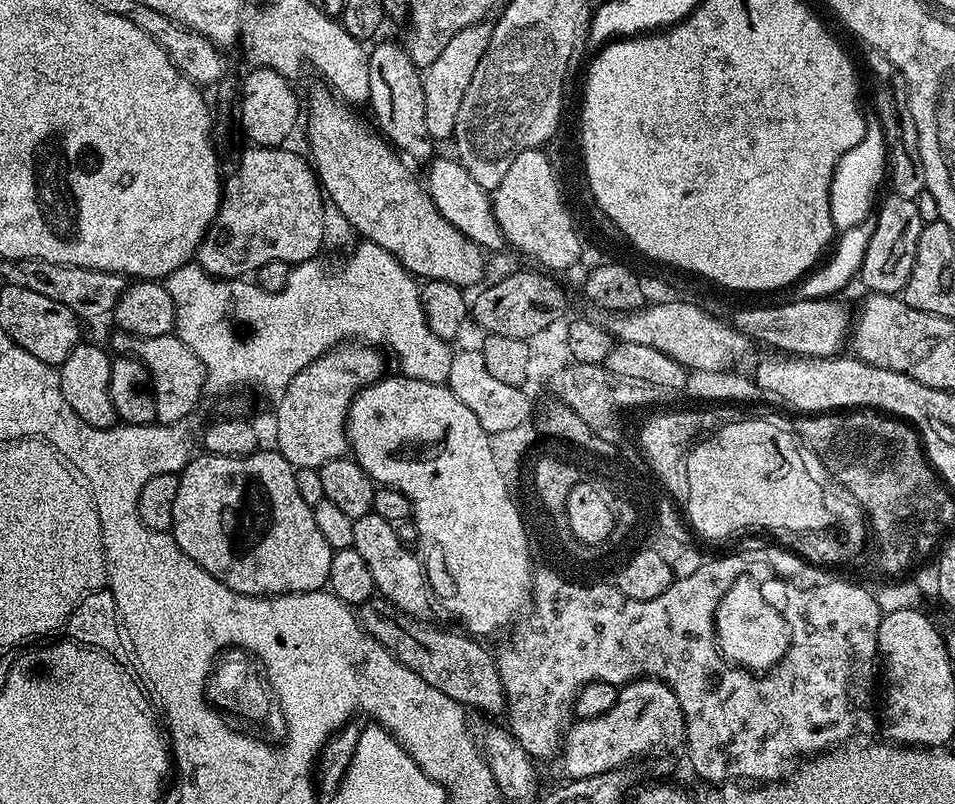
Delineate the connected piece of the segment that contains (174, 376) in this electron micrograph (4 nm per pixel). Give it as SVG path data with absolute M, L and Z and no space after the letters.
M175 334L167 336L146 336L135 341L134 355L146 366L152 386L152 397L156 403L156 420L161 425L177 424L192 416L200 395L205 395L208 371L203 362Z

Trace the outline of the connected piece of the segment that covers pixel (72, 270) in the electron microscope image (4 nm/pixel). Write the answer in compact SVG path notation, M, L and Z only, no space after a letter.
M21 260L18 268L22 275L22 283L38 294L46 294L46 298L54 298L54 302L62 302L81 321L96 320L99 316L115 313L116 304L126 287L125 277L117 272L79 268L69 264L47 264L44 260Z

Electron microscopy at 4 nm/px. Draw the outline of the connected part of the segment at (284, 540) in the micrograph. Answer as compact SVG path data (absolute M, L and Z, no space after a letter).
M257 450L249 456L210 456L207 454L197 455L189 462L184 471L179 473L178 495L174 498L174 522L172 523L172 537L178 542L178 546L188 555L191 560L198 562L206 574L218 578L230 590L238 594L247 596L289 596L295 592L318 592L327 585L330 574L330 562L332 561L333 548L328 545L326 538L322 538L322 533L314 522L312 508L306 506L306 501L302 499L302 494L298 490L298 485L294 482L296 469L281 452L275 450Z

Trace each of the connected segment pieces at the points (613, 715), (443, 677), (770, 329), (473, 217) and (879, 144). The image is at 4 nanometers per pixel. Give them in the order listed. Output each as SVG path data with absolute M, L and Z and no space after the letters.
M631 680L617 691L614 706L606 710L598 718L589 720L576 720L564 733L562 747L558 753L560 768L565 772L568 780L581 780L590 778L594 774L612 772L616 768L631 765L639 756L647 757L649 754L664 754L668 748L676 748L685 743L684 739L684 715L682 706L678 706L678 698L674 698L674 690L666 686L661 680Z
M373 598L359 605L360 624L372 637L402 666L414 670L422 682L430 682L434 690L442 690L451 700L456 700L469 709L477 708L480 712L505 711L502 678L498 678L498 666L495 655L483 648L479 639L463 631L447 632L444 628L435 628L427 619L408 616L401 608L395 608L389 600Z
M795 298L789 304L772 304L769 308L744 308L730 316L732 327L737 328L748 337L749 341L760 344L769 344L769 349L780 354L791 354L794 356L839 356L845 351L850 340L850 329L854 323L853 313L848 313L846 305L840 298L827 298L807 300Z
M436 158L427 165L427 168L428 196L442 214L442 218L446 218L446 222L450 222L450 226L454 226L462 234L466 234L466 238L470 238L479 248L483 248L489 253L498 251L502 246L505 247L506 241L498 226L498 218L494 218L491 195L485 188L478 186L478 182L474 182L474 178L470 178L470 174L462 167L459 160Z
M872 110L865 115L865 131L862 142L843 155L832 175L830 212L833 227L837 231L850 229L869 219L877 199L876 192L880 184L883 185L886 173L885 136L882 134L880 120L876 112Z

